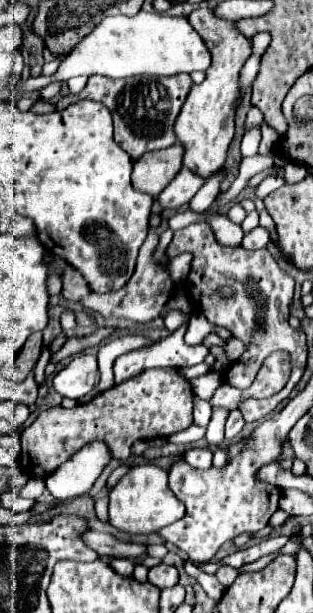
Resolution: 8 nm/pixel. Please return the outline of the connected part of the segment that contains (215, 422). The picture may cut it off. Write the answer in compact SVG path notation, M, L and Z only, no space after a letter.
M213 407L211 423L205 435L209 447L219 447L223 443L223 407Z

